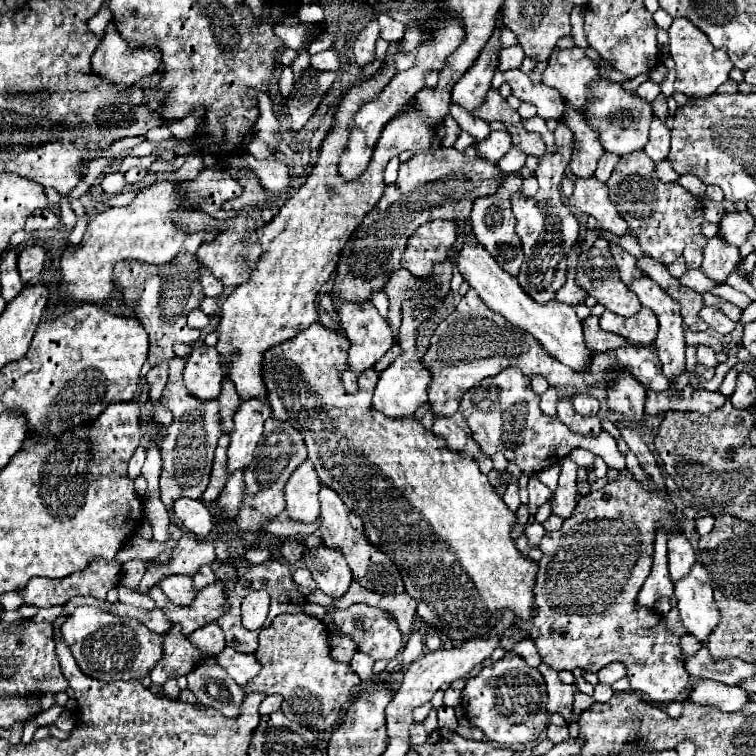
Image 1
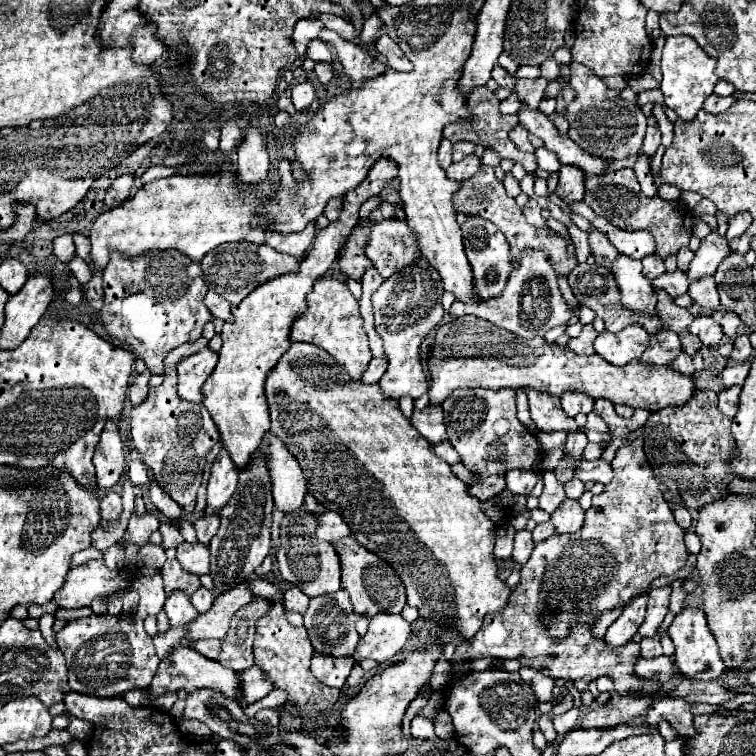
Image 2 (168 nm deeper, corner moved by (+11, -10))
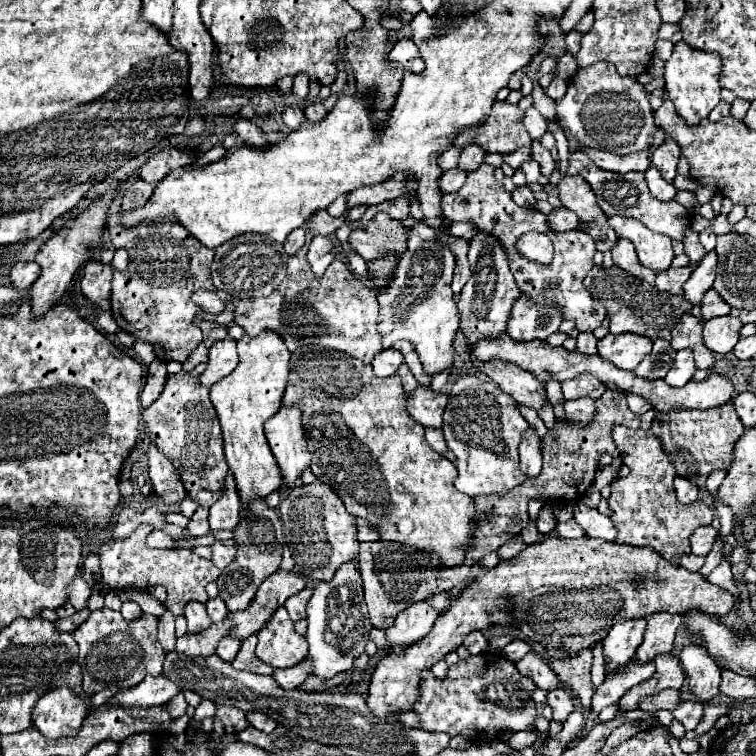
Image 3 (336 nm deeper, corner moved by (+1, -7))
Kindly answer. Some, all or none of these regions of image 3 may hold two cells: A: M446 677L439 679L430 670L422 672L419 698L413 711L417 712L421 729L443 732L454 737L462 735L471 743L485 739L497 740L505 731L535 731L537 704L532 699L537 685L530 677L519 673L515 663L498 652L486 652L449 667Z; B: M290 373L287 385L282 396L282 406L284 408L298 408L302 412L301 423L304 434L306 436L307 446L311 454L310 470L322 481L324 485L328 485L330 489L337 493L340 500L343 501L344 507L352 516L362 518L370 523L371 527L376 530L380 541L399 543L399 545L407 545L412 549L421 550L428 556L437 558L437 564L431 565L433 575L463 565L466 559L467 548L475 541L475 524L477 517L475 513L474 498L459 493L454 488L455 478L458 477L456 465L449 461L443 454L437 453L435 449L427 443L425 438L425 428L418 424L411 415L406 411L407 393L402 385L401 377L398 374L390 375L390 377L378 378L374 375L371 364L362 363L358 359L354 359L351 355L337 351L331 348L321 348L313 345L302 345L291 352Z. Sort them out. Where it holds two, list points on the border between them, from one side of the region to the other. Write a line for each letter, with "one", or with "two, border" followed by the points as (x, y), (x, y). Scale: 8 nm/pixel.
A: one
B: one

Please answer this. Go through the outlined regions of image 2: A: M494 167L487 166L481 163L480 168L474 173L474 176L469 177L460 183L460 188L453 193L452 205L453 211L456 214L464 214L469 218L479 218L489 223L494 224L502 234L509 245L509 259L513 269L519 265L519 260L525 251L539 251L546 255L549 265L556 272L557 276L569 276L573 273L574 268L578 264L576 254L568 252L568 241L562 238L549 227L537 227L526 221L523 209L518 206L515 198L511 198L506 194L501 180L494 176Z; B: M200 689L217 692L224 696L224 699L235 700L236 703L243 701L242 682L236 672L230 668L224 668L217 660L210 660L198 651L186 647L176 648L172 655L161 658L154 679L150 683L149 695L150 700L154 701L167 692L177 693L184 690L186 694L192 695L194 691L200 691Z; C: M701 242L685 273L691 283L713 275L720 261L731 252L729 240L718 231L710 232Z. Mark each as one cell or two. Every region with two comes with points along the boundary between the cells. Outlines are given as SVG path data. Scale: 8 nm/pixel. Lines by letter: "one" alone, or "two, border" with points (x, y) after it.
A: one
B: one
C: one

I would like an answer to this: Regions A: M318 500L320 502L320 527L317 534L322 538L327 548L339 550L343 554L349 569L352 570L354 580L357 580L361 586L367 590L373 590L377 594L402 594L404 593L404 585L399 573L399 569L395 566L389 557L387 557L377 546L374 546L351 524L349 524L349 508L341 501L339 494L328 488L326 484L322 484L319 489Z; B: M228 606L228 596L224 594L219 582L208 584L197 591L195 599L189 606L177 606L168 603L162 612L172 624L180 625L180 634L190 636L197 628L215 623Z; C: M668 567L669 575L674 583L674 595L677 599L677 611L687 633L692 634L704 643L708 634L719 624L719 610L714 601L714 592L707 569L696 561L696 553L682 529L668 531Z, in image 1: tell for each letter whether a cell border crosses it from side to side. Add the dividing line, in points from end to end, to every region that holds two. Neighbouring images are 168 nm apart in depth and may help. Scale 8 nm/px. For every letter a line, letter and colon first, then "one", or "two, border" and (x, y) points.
A: one
B: one
C: two, border (695, 560), (690, 569), (674, 583)

